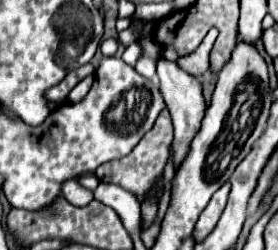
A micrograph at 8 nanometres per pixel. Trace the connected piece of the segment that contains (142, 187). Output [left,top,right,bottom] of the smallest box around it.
[98,109,172,201]

